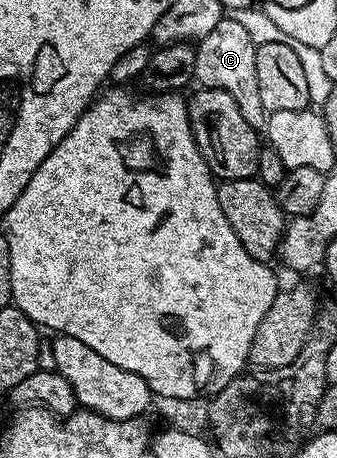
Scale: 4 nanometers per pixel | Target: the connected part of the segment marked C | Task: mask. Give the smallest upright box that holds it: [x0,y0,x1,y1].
[193,17,267,129]

